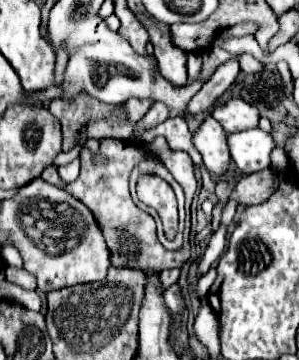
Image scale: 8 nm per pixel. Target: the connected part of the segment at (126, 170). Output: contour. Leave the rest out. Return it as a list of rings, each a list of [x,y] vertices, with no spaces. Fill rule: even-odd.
[[[105,137],[99,141],[99,151],[107,157],[107,165],[93,165],[91,151],[87,147],[81,149],[81,175],[75,183],[63,185],[63,181],[57,175],[55,165],[49,165],[41,173],[41,179],[51,185],[57,185],[59,189],[65,189],[67,193],[71,193],[75,199],[79,199],[81,203],[85,203],[89,207],[89,211],[93,213],[93,217],[105,237],[113,267],[129,267],[129,269],[139,269],[143,273],[159,273],[167,267],[179,267],[179,261],[185,263],[189,259],[189,245],[183,245],[179,251],[169,251],[159,243],[157,231],[155,231],[155,219],[151,215],[147,215],[145,211],[141,211],[131,199],[129,175],[137,163],[147,161],[147,159],[157,159],[169,169],[169,173],[175,177],[177,183],[185,185],[185,203],[191,205],[191,199],[197,189],[197,179],[193,173],[191,157],[183,151],[171,153],[171,149],[167,149],[165,139],[155,139],[149,145],[133,145],[131,141]]]

